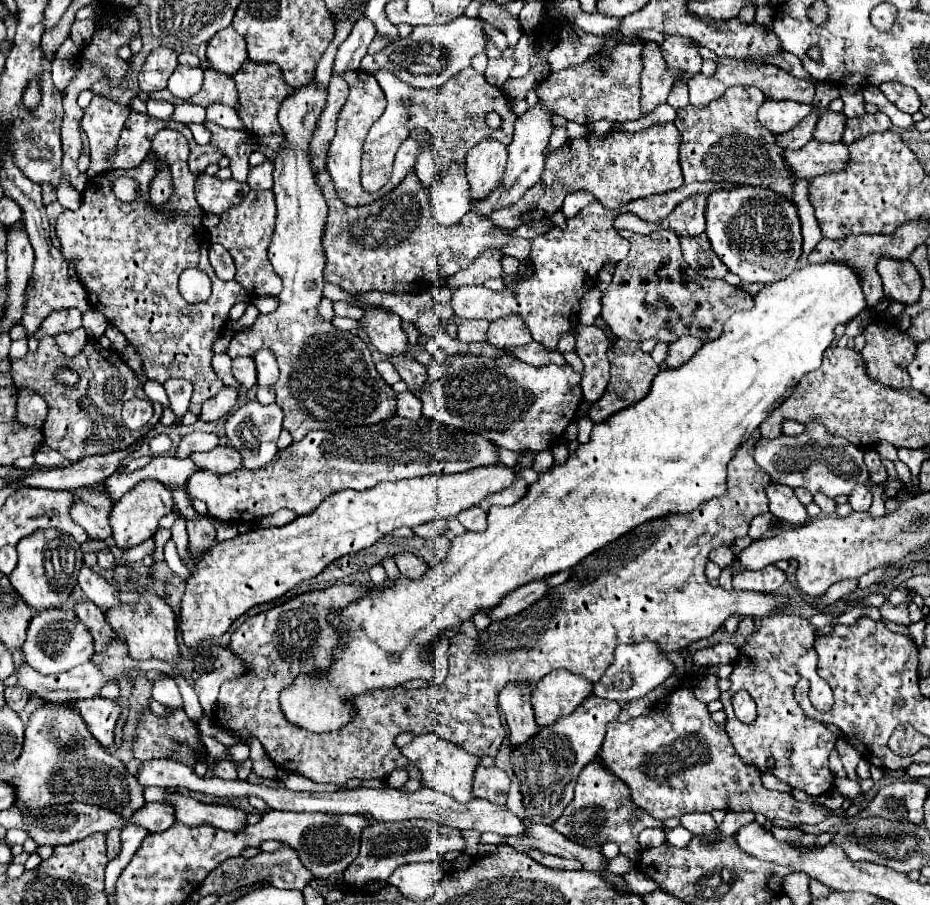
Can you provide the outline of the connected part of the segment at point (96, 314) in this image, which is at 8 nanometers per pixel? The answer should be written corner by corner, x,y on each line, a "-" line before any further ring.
91,308
89,312
83,314
83,328
91,340
99,340
105,334
107,326
109,326
109,322
99,310

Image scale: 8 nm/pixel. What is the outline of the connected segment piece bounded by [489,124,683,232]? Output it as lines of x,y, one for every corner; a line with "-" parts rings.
673,124
651,126
651,128
635,132
635,134
629,134
629,132
607,132
603,136
587,134
585,138
567,140
561,148
557,148
545,160
545,170
543,170
541,180
535,186
531,186
515,206
507,206
507,210
495,212
489,220
497,228
501,228
503,232
511,232
519,224
527,224
537,216
543,218
547,214
555,214
561,208
565,196
575,192
575,190
587,190
603,206
619,208
619,206
623,206
623,204
627,204
635,198
643,198
643,196
649,196
649,194
663,194
667,190
679,188
681,184
683,184
683,176
681,176
681,166
679,166
679,132
675,130

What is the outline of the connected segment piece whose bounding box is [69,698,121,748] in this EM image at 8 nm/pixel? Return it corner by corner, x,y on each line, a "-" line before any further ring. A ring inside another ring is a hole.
87,698
87,700
75,700
69,702
83,718
87,728
91,730
91,736
101,746
113,746
113,728
117,724
117,718
121,714
121,706
113,700
103,698

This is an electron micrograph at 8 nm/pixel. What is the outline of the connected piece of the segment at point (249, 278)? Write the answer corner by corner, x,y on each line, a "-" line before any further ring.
251,190
239,206
229,208
221,216
221,222
215,228
209,230
211,242
221,244
231,254
231,258
235,262
235,268
237,268
235,280
251,296
263,296
263,294
277,296
279,290
281,290
281,280
275,274
275,270
265,270
265,266
267,266
265,254
267,254
267,248
269,248
273,230
275,230
275,200
273,200
271,190
261,190
261,192

